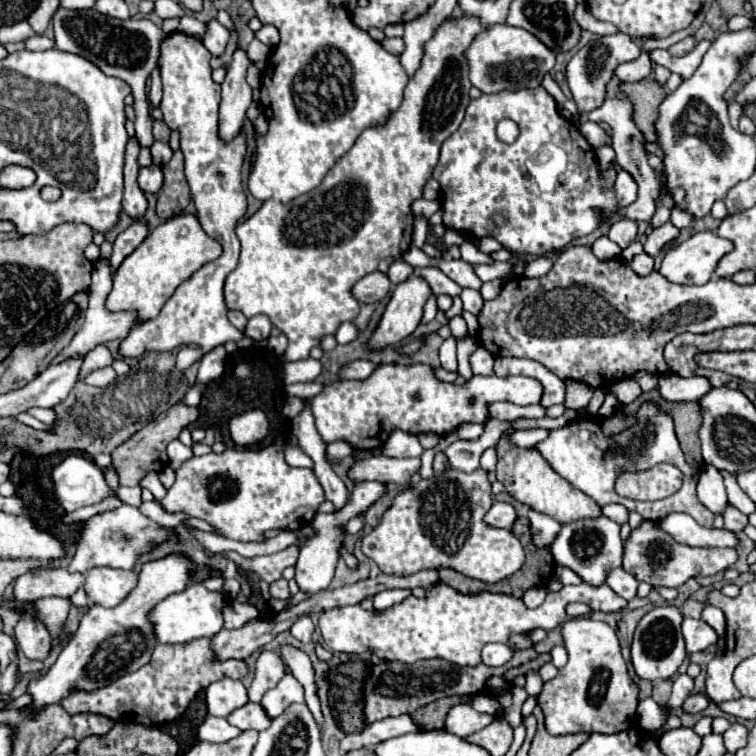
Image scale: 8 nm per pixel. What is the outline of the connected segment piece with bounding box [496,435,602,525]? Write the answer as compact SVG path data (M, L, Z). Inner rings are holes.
M506 435L500 439L496 449L498 449L498 467L496 467L498 481L506 487L506 491L516 501L528 505L530 509L534 509L538 513L550 515L560 525L568 525L578 519L596 519L602 515L602 509L588 495L580 493L578 489L572 489L572 485L568 485L568 481L564 481L544 461L544 457L540 457L540 453L536 453L536 449L514 447L506 441Z

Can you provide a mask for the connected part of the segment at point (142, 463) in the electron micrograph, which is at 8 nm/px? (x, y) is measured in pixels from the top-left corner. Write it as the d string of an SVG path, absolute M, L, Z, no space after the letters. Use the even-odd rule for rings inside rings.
M174 405L172 409L168 409L168 413L162 413L160 417L152 419L146 427L142 427L138 433L134 433L128 441L124 441L122 445L118 445L112 451L112 469L118 475L120 485L130 485L130 487L138 487L140 481L144 479L146 473L156 471L160 473L166 465L168 465L168 455L166 455L166 445L172 439L178 439L180 431L184 427L188 427L192 421L196 421L198 417L198 409L196 407L186 407L186 405Z

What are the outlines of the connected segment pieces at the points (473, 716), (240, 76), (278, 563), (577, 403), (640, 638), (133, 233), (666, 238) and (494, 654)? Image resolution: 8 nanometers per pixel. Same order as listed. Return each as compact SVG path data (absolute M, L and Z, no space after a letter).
M458 703L448 711L446 731L454 733L458 737L466 737L466 735L472 735L472 733L484 729L493 719L494 717L488 715L488 713L474 711L468 703Z
M236 49L232 63L228 65L226 79L222 83L220 101L220 139L224 143L236 139L246 121L246 109L252 103L252 87L246 83L246 69L250 59L242 49Z
M288 547L280 553L274 553L274 555L260 555L260 557L252 557L252 559L246 559L234 551L226 551L226 553L218 553L230 561L234 561L238 567L242 567L244 571L252 571L260 577L260 581L266 581L266 583L272 583L276 579L282 577L282 571L290 565L290 563L296 563L298 559L298 547Z
M572 381L566 385L566 399L564 399L564 407L570 407L574 411L584 409L590 399L592 399L594 389L588 389L588 385L580 385L578 381Z
M672 605L656 607L640 619L631 645L632 665L640 679L666 681L678 671L678 667L686 657L684 639L680 637L680 621L682 621L682 613L678 607L672 607Z
M138 219L134 221L124 233L120 233L114 241L114 251L112 251L112 257L110 257L110 267L112 267L112 273L116 271L116 267L146 239L148 235L148 223L144 219Z
M668 221L668 223L664 223L662 227L656 227L656 229L648 235L648 239L646 239L646 243L644 243L644 251L654 257L654 255L660 253L660 249L662 249L666 243L670 243L670 241L676 239L676 237L678 237L678 229Z
M490 643L482 649L482 663L486 663L488 667L500 667L504 663L508 663L514 655L514 649L506 643Z

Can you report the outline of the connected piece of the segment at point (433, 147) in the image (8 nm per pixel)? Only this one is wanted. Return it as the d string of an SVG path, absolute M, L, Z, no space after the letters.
M468 17L444 21L444 25L424 47L420 73L410 79L400 109L388 119L386 125L366 129L358 137L356 145L310 193L304 193L290 203L268 199L252 217L236 225L242 251L238 267L226 277L224 283L226 307L242 311L246 317L260 313L268 315L272 323L288 337L288 361L306 359L310 349L320 345L324 335L334 335L340 323L352 321L360 311L360 303L352 295L354 283L376 271L380 259L402 259L404 251L410 247L414 223L412 203L422 197L422 189L438 163L442 141L458 129L470 103L468 91L472 85L468 85L468 69L464 69L464 57L460 57L460 53L464 53L464 45L468 45L468 41L472 41L472 37L482 29L484 27L478 21L468 21Z

